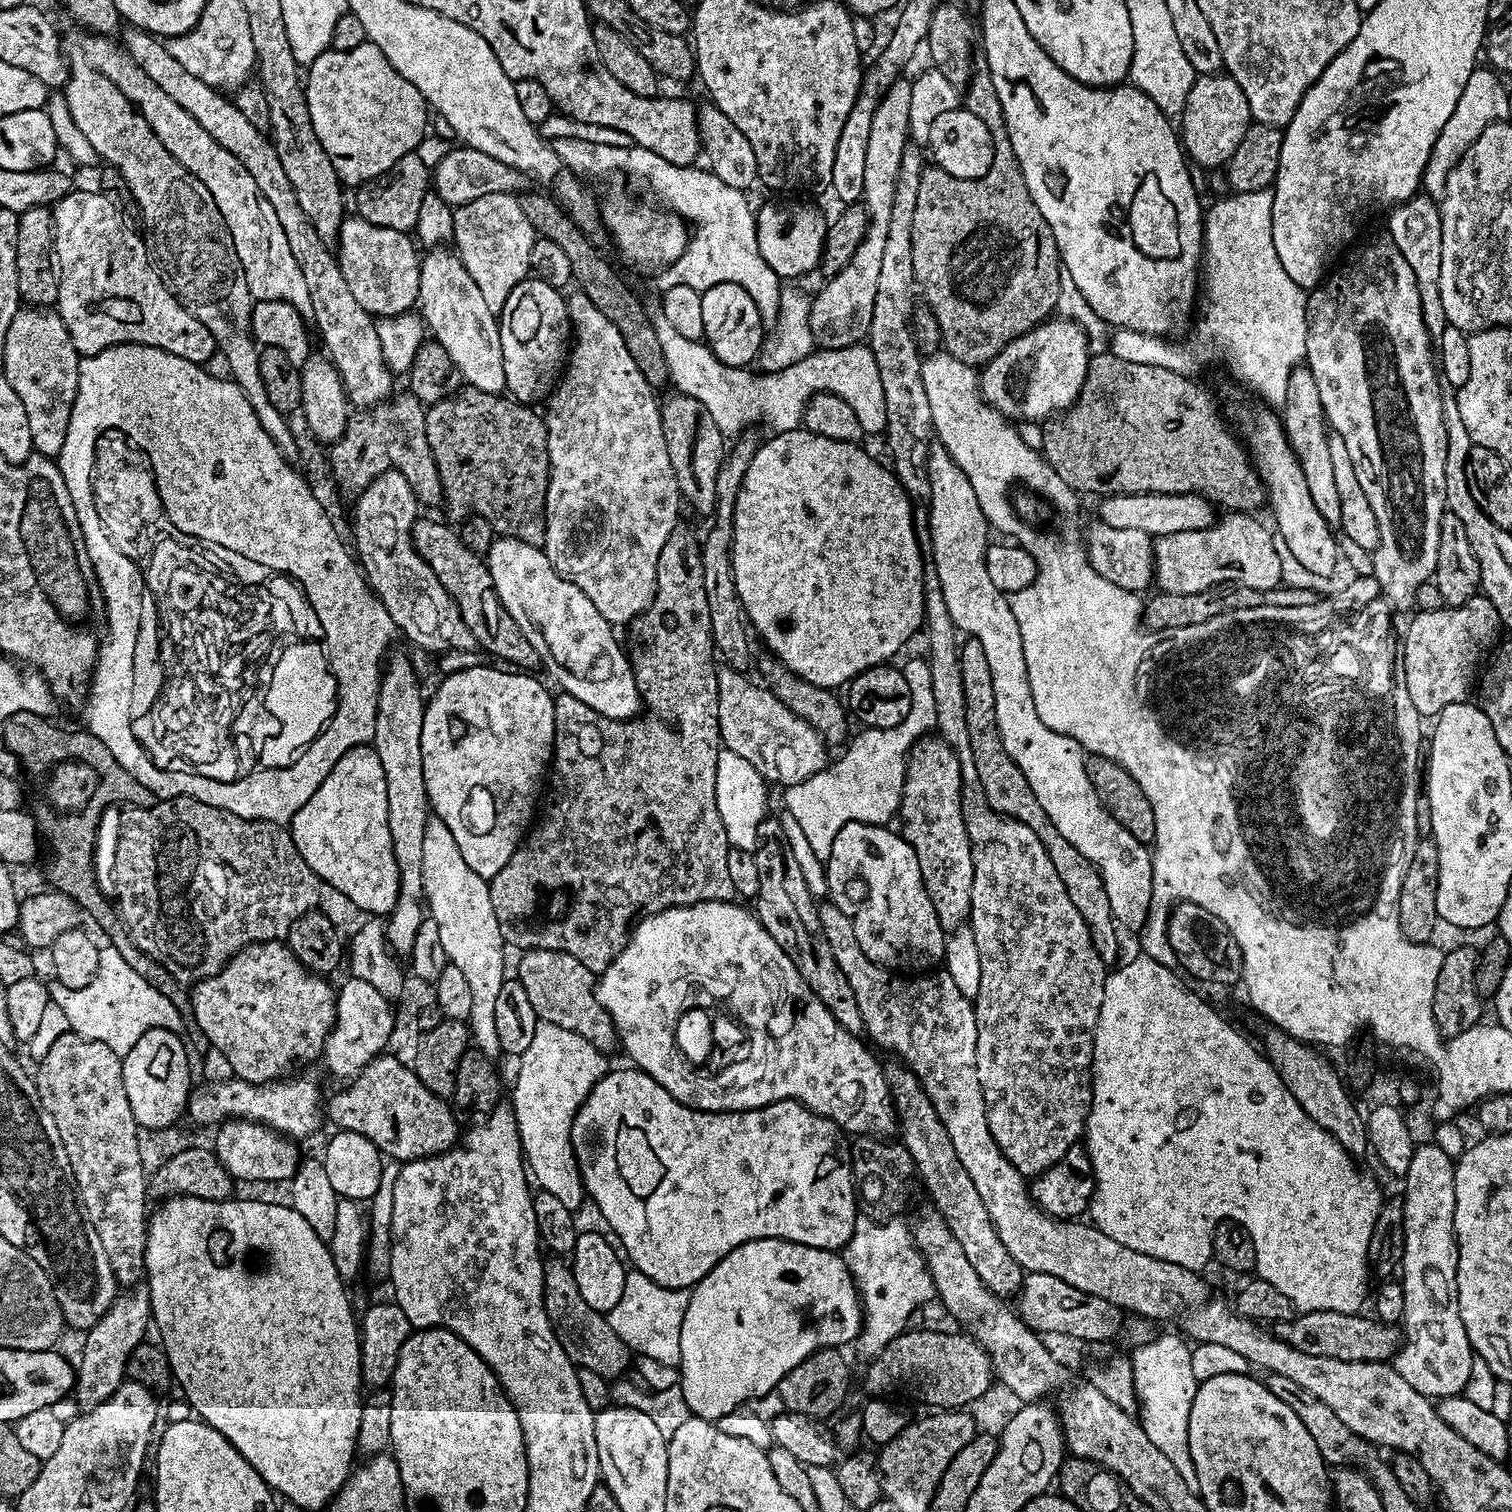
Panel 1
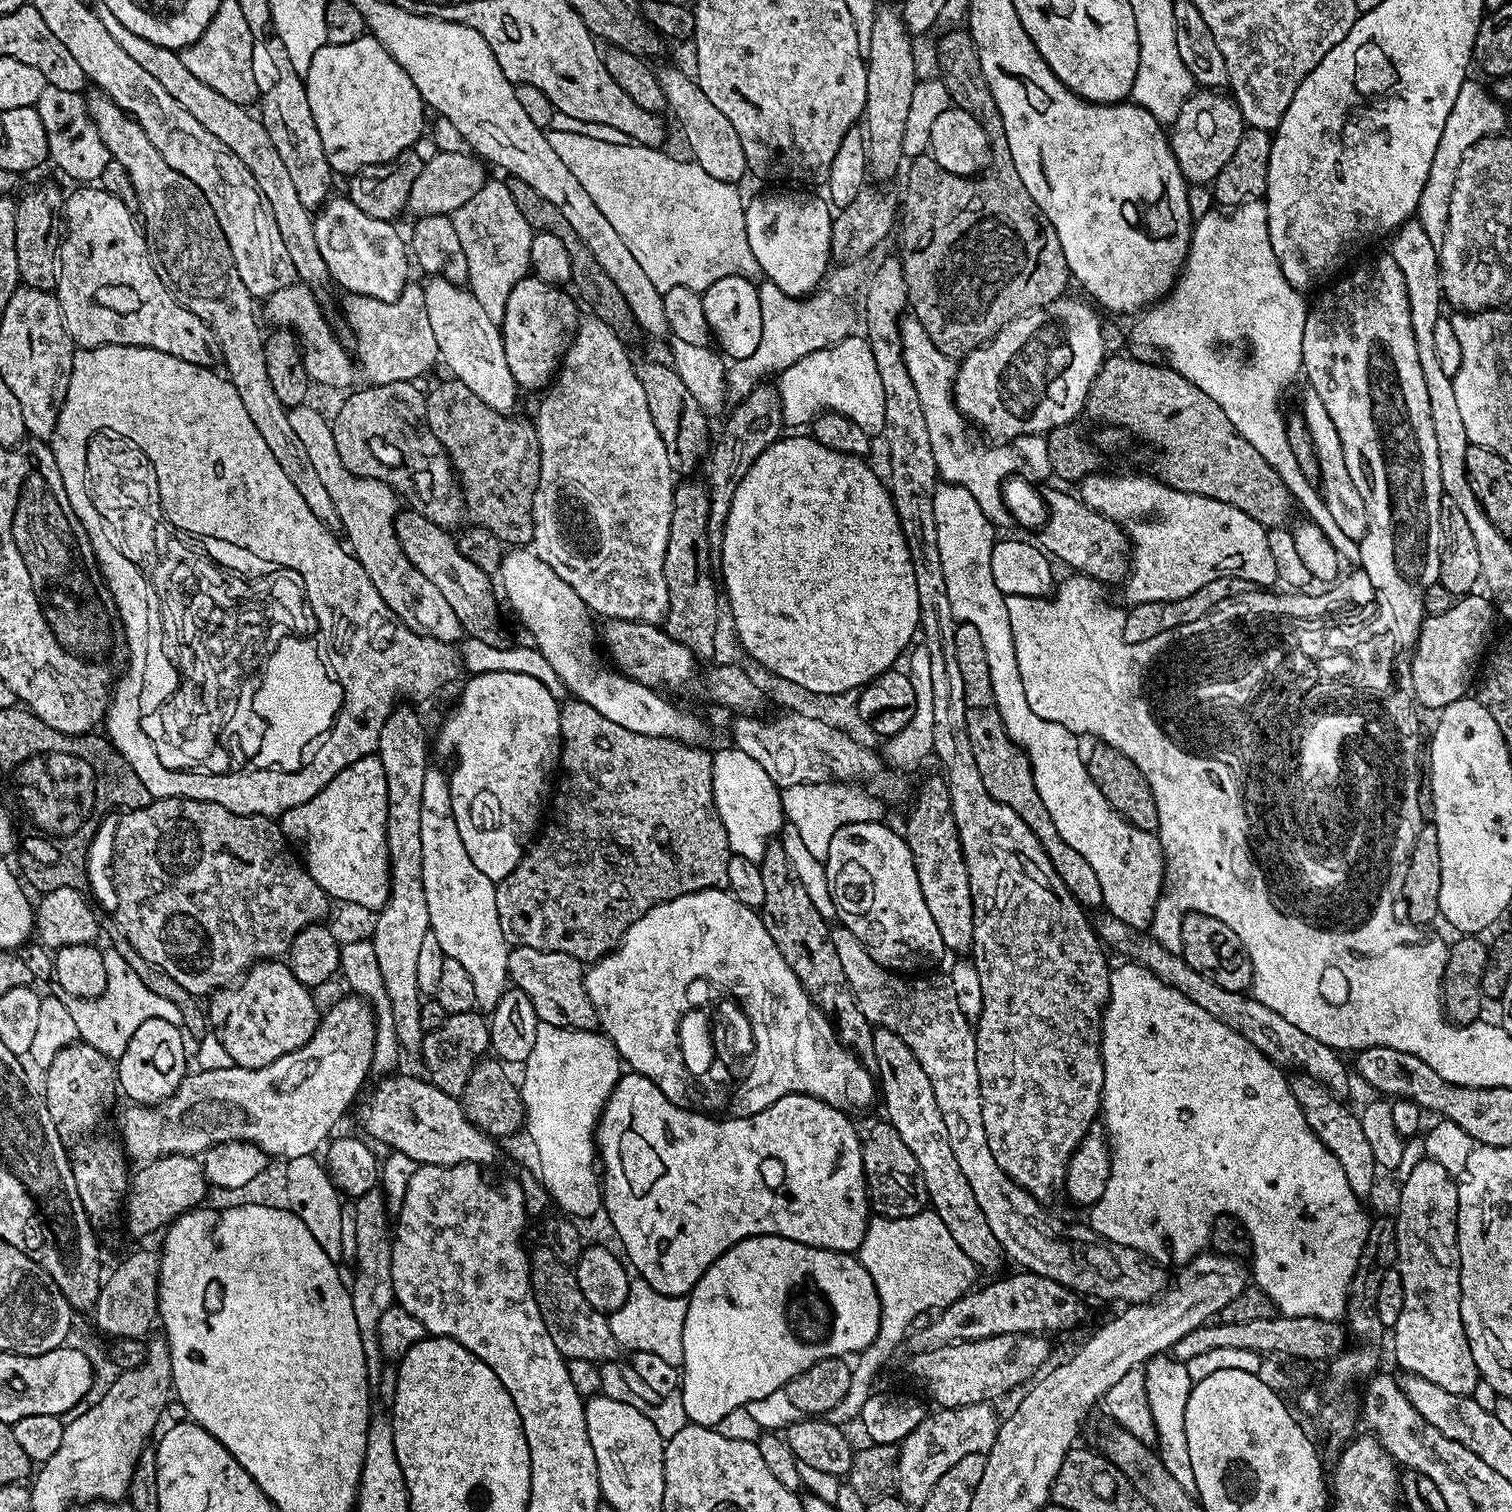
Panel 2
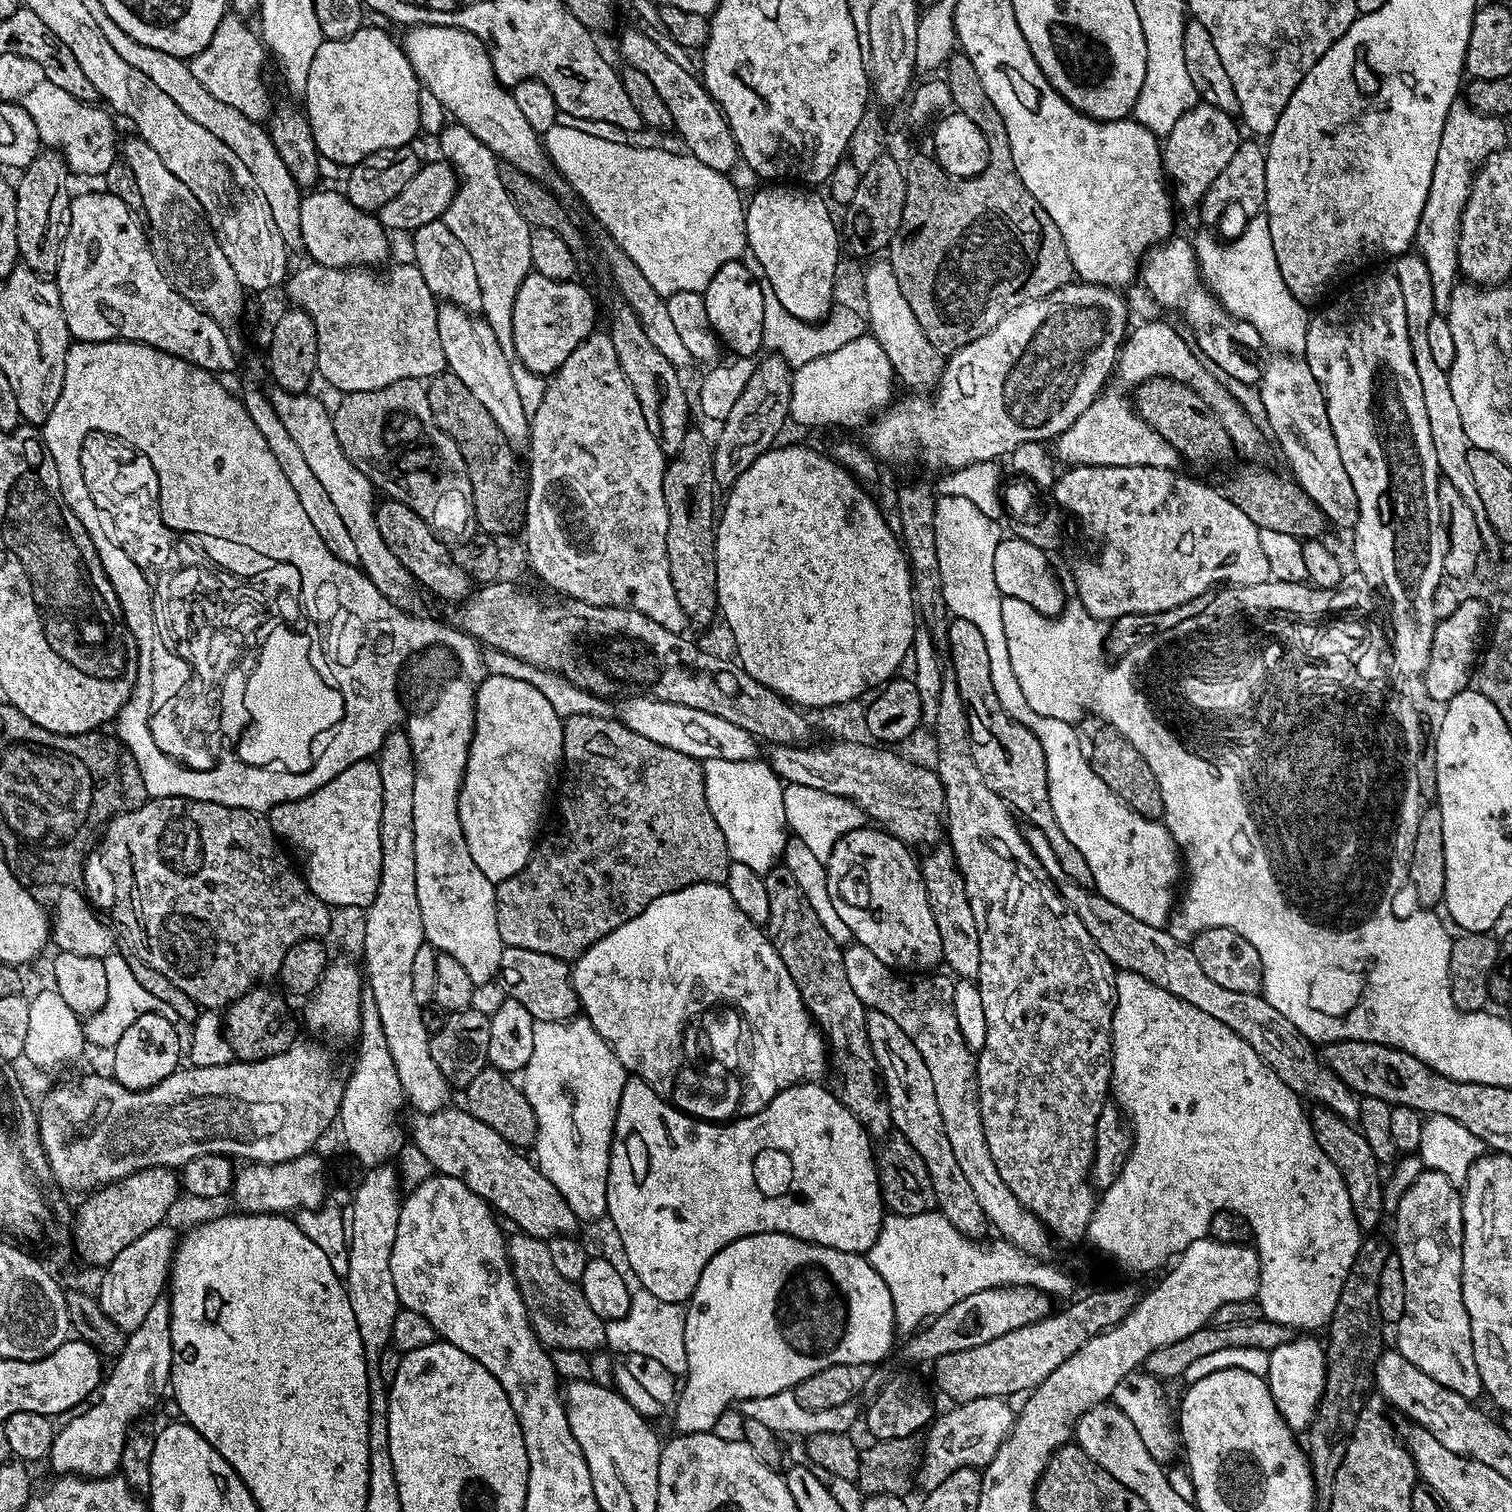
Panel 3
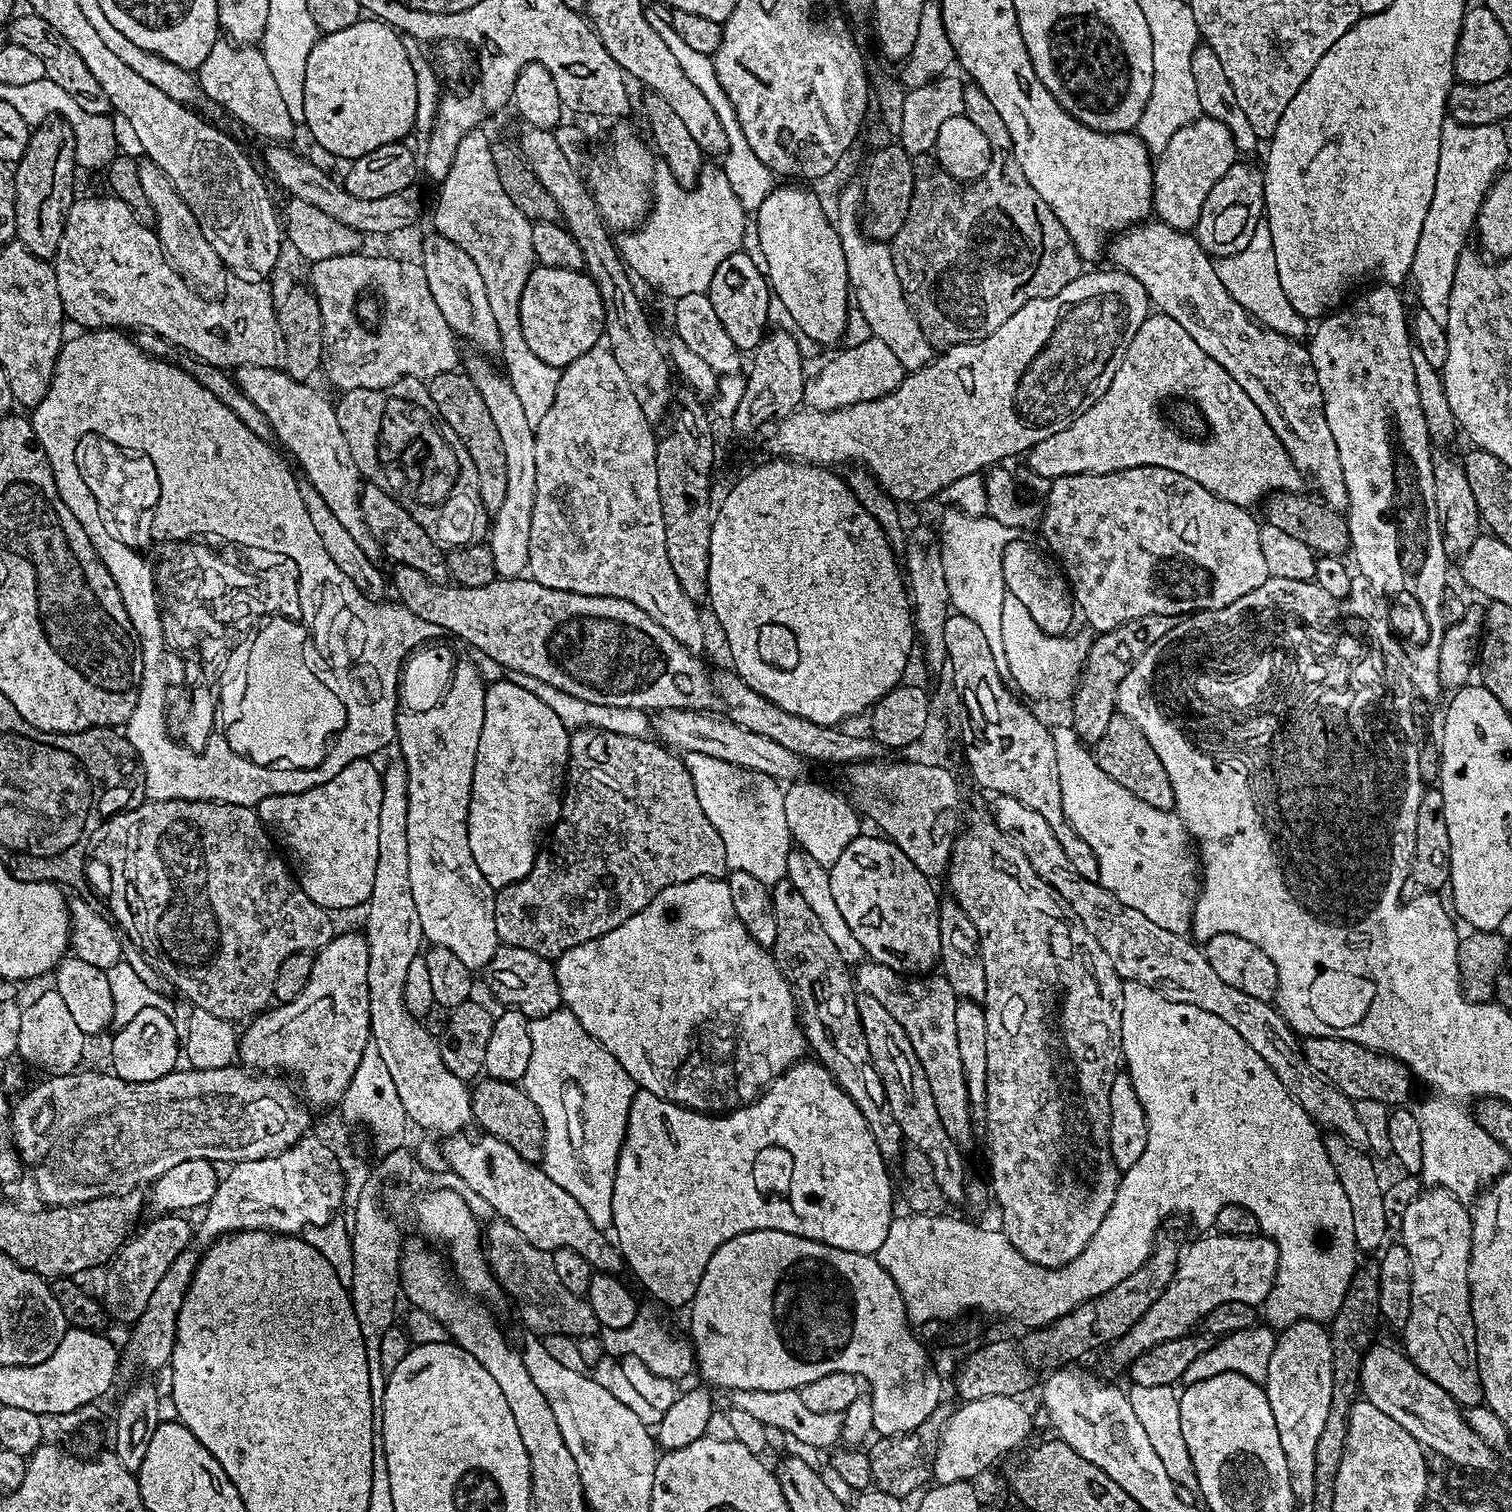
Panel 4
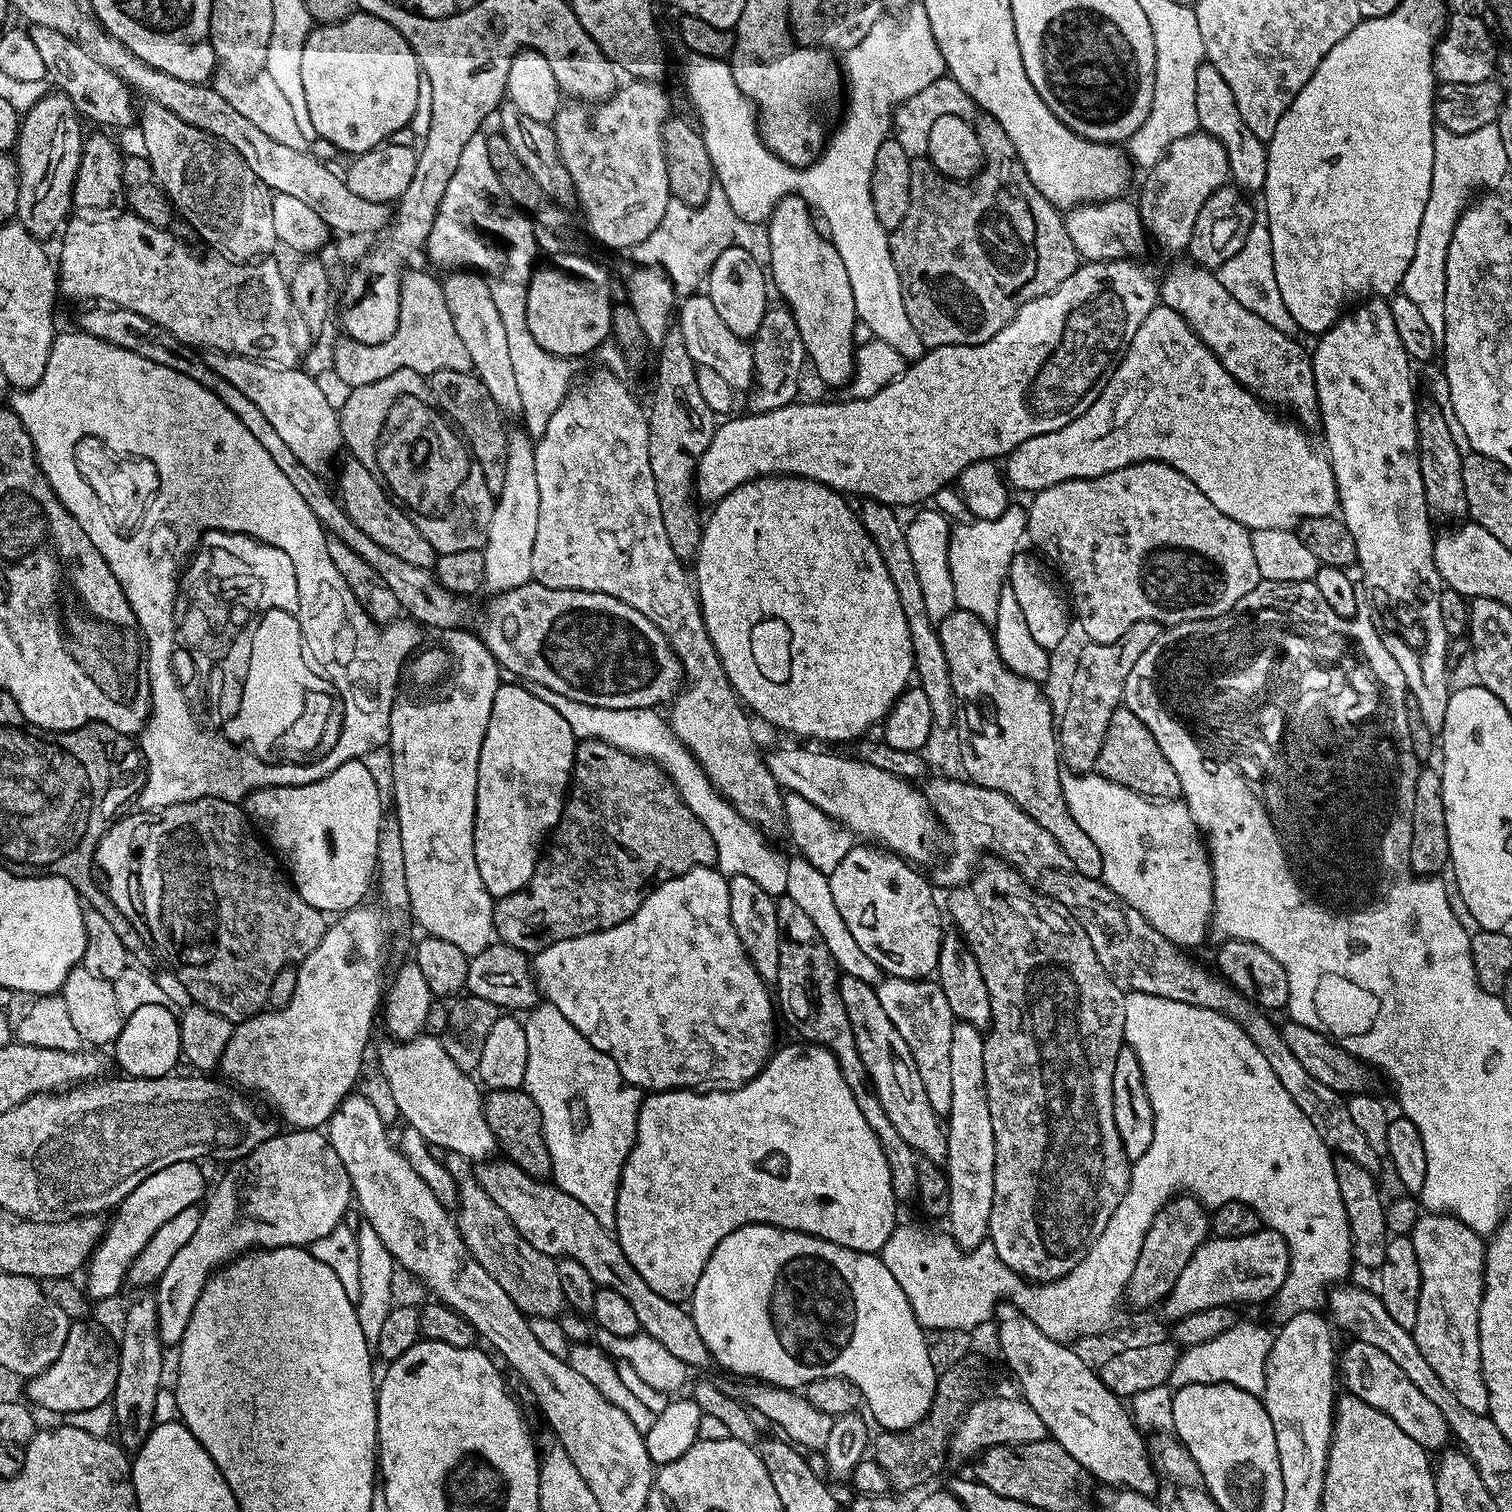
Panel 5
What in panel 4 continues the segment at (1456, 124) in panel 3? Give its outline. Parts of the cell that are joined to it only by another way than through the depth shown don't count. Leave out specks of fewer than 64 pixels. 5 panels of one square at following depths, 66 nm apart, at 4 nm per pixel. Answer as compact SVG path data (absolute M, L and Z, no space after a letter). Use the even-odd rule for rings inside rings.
M1451 118L1443 122L1434 198L1430 198L1430 210L1426 210L1426 222L1422 222L1422 235L1418 238L1418 250L1414 250L1410 273L1410 284L1416 287L1419 307L1442 325L1448 322L1454 270L1458 266L1458 258L1466 250L1467 244L1464 243L1468 235L1473 235L1476 216L1480 213L1480 204L1488 187L1507 165L1504 163L1508 160L1508 140L1502 128L1499 123L1462 125Z

